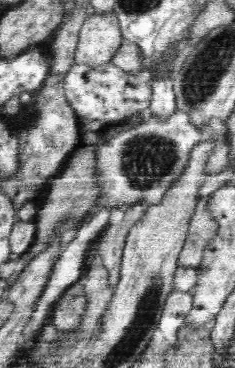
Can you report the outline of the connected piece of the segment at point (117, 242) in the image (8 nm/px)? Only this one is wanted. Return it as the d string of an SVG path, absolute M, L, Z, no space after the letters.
M144 201L132 205L132 208L125 211L123 220L120 223L106 225L104 233L95 244L95 252L101 255L102 263L109 271L108 284L112 286L112 289L120 279L123 250L130 229L144 216L149 207Z

